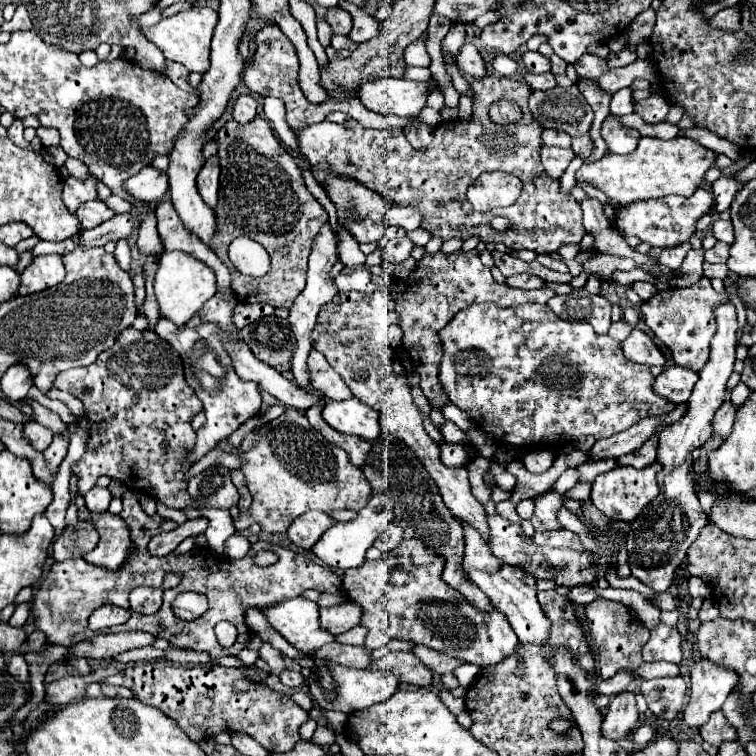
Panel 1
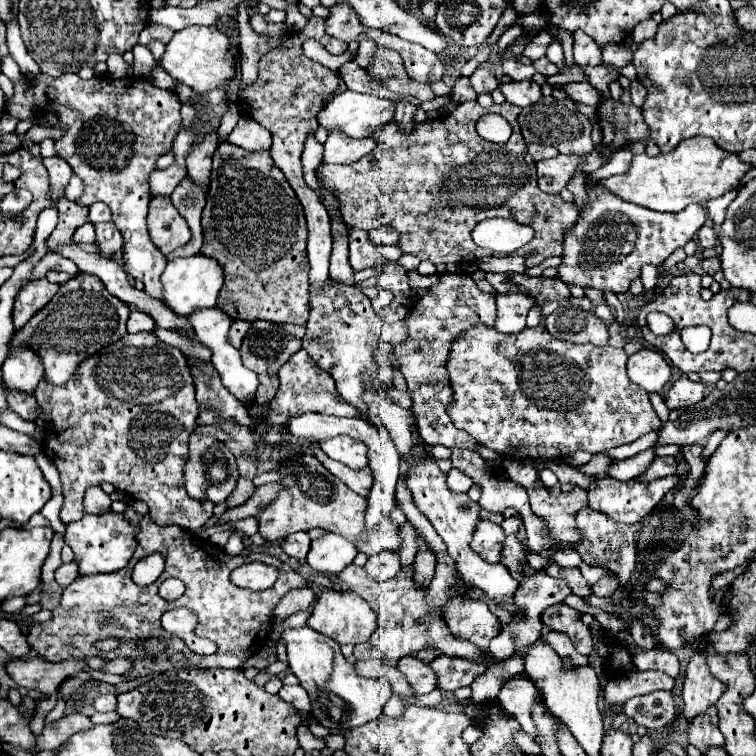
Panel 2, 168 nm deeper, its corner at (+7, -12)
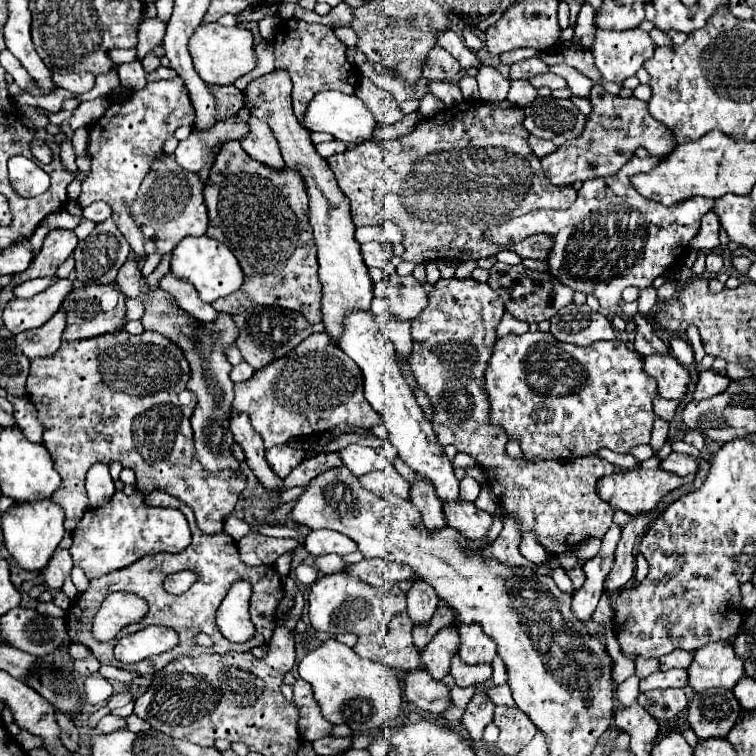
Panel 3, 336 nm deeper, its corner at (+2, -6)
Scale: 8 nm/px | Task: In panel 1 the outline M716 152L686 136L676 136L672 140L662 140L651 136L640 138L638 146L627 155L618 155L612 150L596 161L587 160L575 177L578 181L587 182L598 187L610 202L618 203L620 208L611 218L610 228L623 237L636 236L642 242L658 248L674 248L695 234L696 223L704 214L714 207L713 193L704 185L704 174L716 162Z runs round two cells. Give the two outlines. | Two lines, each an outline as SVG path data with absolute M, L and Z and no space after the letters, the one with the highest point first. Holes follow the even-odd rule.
M651 136L640 138L638 146L627 155L618 155L612 150L596 161L587 160L575 177L598 187L610 202L628 205L633 201L663 199L663 196L678 195L688 198L696 189L704 186L704 174L716 162L716 152L686 136L662 140Z
M704 185L696 189L695 195L685 198L678 195L663 196L663 199L633 201L628 205L620 205L611 218L610 228L623 237L636 236L642 242L658 248L674 248L695 234L696 223L713 206L713 193Z

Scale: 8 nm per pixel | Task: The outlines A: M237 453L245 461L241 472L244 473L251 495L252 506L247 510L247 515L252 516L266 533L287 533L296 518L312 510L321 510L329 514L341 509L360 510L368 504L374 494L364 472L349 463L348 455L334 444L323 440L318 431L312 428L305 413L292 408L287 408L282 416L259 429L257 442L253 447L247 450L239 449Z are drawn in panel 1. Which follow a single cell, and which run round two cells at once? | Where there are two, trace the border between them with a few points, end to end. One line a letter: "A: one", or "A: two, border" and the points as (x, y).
A: one

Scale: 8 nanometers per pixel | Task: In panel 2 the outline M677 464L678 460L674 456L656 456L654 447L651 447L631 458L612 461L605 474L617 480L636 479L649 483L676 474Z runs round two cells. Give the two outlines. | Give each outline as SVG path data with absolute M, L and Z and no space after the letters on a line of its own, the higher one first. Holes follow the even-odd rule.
M654 447L648 448L648 450L642 451L631 458L612 461L605 474L617 480L634 480L637 475L648 468L649 464L652 464L655 456Z
M655 456L652 464L648 468L637 475L638 482L649 483L652 480L658 480L666 476L672 476L675 473L678 464L677 458L674 456Z

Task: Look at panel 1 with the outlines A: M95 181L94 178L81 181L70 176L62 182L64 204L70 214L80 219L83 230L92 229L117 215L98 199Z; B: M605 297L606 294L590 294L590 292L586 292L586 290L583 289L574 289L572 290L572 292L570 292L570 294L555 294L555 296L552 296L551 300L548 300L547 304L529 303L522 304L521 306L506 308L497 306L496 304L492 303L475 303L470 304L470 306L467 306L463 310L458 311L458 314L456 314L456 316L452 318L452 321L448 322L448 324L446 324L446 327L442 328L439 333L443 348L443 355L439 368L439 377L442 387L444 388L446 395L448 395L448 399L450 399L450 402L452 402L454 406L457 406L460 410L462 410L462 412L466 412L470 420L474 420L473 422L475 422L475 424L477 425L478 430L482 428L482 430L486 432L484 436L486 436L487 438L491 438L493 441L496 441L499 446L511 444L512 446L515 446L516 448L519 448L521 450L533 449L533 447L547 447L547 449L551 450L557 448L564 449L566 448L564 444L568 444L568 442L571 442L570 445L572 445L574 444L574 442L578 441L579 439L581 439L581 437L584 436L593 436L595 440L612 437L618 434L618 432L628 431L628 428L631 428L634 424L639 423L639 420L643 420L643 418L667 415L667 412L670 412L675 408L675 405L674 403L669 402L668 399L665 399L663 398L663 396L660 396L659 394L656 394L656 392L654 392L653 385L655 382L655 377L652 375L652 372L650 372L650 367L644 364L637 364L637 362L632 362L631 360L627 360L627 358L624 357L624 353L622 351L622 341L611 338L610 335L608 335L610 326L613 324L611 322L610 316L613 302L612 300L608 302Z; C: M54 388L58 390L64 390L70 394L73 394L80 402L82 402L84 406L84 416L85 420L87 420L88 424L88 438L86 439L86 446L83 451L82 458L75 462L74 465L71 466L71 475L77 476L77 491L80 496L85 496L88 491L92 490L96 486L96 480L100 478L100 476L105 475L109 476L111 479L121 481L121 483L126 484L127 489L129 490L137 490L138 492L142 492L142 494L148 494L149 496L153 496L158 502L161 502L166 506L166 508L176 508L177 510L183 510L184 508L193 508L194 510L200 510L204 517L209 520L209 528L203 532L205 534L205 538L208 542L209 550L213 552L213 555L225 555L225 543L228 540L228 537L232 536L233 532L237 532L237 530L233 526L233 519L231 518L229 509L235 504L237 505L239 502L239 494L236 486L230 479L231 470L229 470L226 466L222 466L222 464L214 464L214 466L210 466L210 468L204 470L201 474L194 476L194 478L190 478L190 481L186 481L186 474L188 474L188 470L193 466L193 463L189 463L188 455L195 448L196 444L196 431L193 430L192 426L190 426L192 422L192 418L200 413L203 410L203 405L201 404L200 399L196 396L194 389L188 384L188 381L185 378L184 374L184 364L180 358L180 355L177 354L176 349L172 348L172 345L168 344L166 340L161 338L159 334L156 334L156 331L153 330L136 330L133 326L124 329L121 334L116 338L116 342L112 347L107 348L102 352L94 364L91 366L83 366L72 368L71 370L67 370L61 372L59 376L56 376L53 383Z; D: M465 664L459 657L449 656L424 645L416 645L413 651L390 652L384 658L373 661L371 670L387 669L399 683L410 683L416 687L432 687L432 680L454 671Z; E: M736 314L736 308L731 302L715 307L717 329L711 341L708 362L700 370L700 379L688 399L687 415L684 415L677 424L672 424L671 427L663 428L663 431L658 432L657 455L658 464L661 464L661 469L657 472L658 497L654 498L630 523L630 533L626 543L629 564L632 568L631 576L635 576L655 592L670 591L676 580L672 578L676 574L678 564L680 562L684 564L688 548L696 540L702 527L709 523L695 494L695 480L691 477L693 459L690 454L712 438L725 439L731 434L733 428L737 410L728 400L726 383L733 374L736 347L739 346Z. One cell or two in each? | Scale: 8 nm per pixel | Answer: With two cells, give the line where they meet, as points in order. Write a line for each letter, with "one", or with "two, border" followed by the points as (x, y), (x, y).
A: two, border (97, 199), (82, 203), (75, 213)
B: two, border (546, 305), (562, 319), (585, 321), (598, 333), (607, 335)
C: two, border (187, 482), (186, 491), (201, 504), (228, 509)
D: two, border (413, 651), (431, 669), (436, 678)
E: two, border (727, 400), (711, 418), (710, 435), (712, 437)

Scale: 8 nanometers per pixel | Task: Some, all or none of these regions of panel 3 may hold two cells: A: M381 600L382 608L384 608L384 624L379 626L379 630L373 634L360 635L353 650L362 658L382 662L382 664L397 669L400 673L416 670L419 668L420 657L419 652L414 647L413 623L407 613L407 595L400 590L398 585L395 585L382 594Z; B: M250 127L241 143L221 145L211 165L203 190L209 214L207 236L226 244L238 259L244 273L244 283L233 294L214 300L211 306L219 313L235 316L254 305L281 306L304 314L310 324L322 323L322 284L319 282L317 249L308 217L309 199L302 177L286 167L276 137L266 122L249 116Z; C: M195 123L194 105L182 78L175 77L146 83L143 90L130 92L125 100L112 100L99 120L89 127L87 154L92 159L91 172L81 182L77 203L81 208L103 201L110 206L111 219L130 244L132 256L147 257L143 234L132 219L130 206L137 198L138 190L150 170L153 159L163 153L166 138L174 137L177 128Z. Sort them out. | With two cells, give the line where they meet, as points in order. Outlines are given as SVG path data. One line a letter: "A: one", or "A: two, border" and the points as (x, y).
A: one
B: two, border (241, 143), (241, 147), (255, 160), (273, 169), (286, 167)
C: one

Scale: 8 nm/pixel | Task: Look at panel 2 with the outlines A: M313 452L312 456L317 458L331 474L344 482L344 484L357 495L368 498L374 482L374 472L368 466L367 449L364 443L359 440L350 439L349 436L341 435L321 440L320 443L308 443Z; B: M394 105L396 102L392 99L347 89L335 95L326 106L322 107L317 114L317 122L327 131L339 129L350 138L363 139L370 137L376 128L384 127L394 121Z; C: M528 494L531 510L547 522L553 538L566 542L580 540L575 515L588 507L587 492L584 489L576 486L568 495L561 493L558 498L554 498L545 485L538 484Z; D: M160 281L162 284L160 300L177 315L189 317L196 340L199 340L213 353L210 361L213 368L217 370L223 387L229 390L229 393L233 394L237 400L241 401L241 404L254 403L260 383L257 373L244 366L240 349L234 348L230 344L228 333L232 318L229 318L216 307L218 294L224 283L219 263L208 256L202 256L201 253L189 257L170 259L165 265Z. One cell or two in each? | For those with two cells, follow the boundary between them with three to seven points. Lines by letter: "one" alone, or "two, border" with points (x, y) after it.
A: two, border (320, 443), (320, 448), (333, 459), (354, 468), (367, 466)
B: one
C: one
D: two, border (215, 307), (197, 309), (189, 316)

